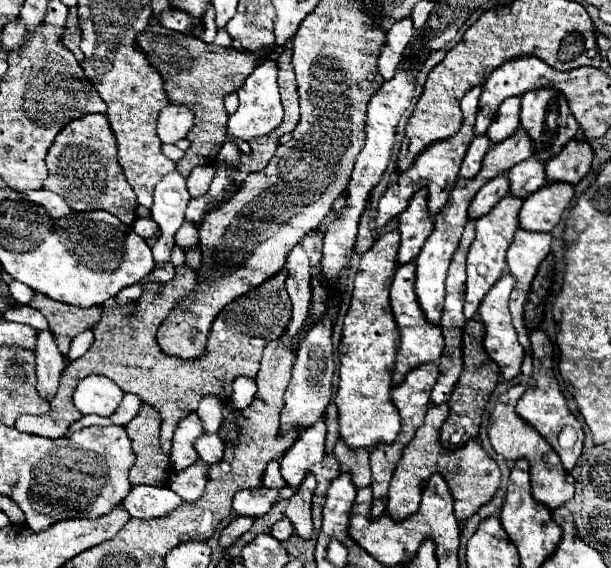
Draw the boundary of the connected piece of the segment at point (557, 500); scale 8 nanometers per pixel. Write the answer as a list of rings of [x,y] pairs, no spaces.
[[[514,385],[510,391],[500,395],[490,421],[488,421],[488,437],[498,455],[502,455],[506,461],[518,461],[518,459],[528,459],[530,463],[530,485],[532,485],[532,497],[536,503],[546,505],[548,509],[564,505],[564,501],[572,499],[574,495],[574,477],[562,469],[562,463],[556,453],[552,453],[550,445],[542,435],[538,435],[528,423],[524,423],[516,415],[516,403],[520,395],[526,391],[526,385]]]

